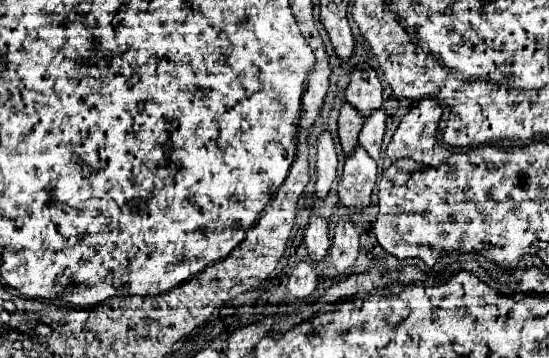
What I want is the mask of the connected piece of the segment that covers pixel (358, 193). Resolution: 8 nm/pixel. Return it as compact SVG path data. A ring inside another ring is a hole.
M358 145L356 151L346 157L342 181L338 183L340 203L348 209L364 209L372 203L372 191L378 177L376 161Z

